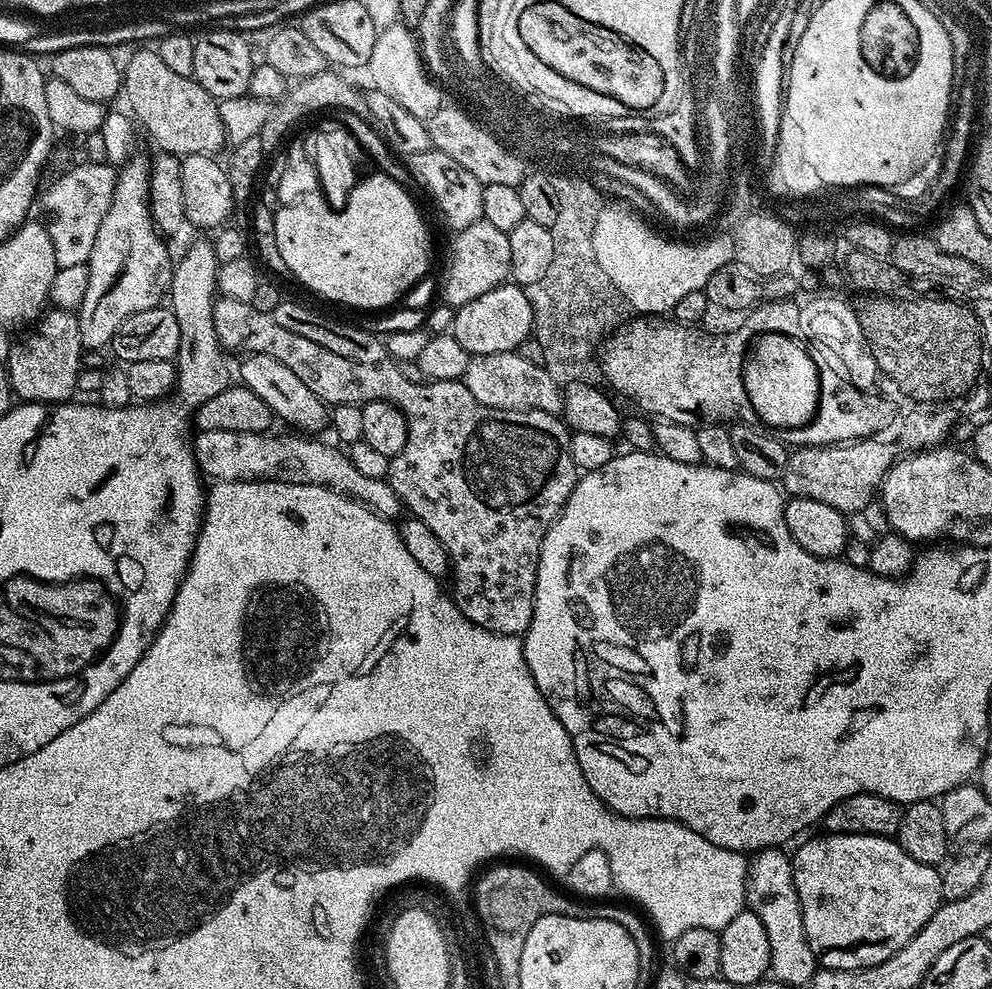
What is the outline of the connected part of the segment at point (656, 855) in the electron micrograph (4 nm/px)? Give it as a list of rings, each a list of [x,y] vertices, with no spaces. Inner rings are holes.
[[[613,815],[611,820],[610,870],[613,885],[619,886],[618,892],[625,896],[623,897],[625,901],[633,900],[628,902],[635,905],[647,917],[655,935],[661,941],[662,939],[665,942],[677,940],[679,936],[686,934],[686,930],[695,928],[721,933],[726,926],[730,926],[730,922],[734,922],[739,912],[745,911],[744,891],[748,889],[749,866],[745,853],[732,852],[729,848],[714,846],[714,842],[706,842],[702,834],[694,834],[694,830],[690,830],[678,820],[642,821],[617,815]]]

